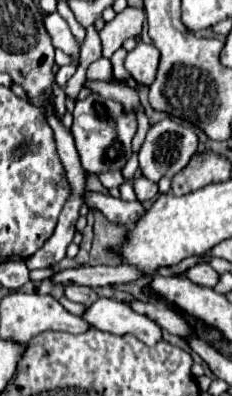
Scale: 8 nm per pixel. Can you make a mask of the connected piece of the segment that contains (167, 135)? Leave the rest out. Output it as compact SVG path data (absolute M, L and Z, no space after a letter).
M164 118L148 130L148 136L138 152L140 168L152 182L158 182L162 176L172 178L188 164L196 146L198 138L190 128Z

